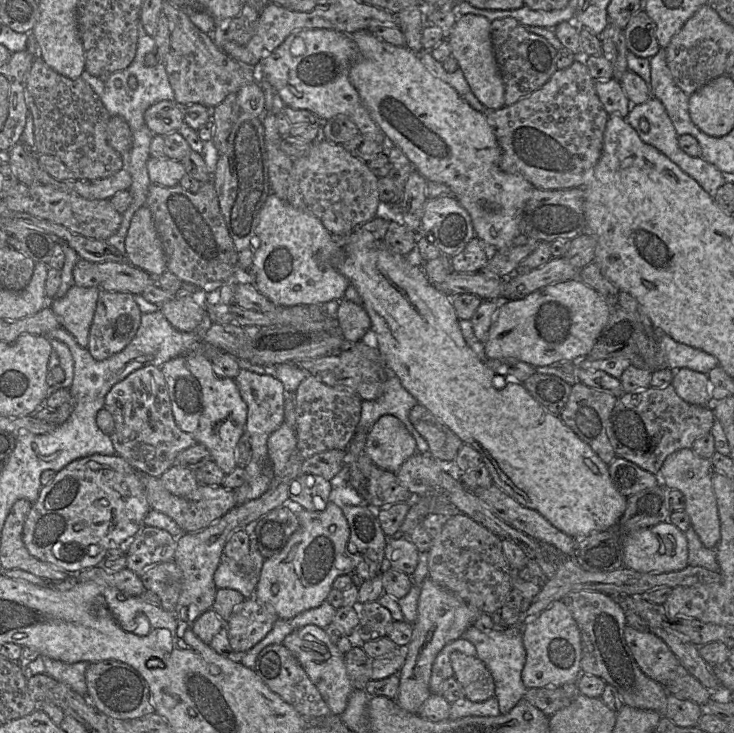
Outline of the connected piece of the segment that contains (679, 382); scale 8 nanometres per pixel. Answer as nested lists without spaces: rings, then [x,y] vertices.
[[[688,368],[674,370],[672,385],[680,398],[693,405],[713,403],[708,375]]]

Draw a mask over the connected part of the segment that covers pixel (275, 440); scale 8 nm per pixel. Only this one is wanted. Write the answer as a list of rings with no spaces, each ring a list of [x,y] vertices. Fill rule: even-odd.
[[[283,423],[268,438],[267,446],[275,476],[283,471],[291,454],[296,450],[295,430]]]

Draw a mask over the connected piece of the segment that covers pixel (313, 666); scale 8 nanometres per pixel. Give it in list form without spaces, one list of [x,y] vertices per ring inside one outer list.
[[[307,625],[286,636],[282,645],[298,660],[311,682],[319,690],[331,713],[341,715],[347,707],[354,687],[346,671],[344,654],[331,642],[325,629]]]

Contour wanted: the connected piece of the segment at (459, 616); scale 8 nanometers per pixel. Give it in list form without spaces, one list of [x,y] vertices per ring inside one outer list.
[[[430,577],[423,581],[420,589],[417,619],[413,624],[412,639],[405,650],[405,663],[399,672],[400,686],[396,698],[401,708],[414,714],[418,714],[423,703],[432,694],[430,679],[436,656],[445,645],[463,637],[464,632],[481,613],[453,593],[437,586]]]

